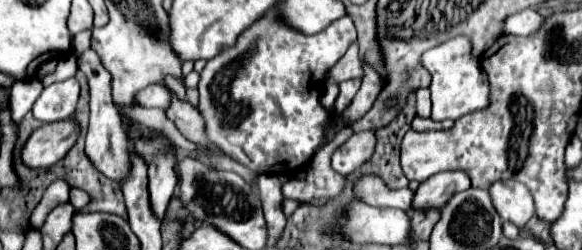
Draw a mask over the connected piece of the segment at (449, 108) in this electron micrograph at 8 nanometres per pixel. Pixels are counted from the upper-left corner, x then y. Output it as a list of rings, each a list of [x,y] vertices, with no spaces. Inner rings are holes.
[[[467,37],[449,39],[421,55],[421,65],[433,75],[431,81],[431,119],[459,119],[471,111],[481,111],[489,107],[489,83],[483,83],[487,77],[481,69],[481,63],[473,59],[471,45]]]

